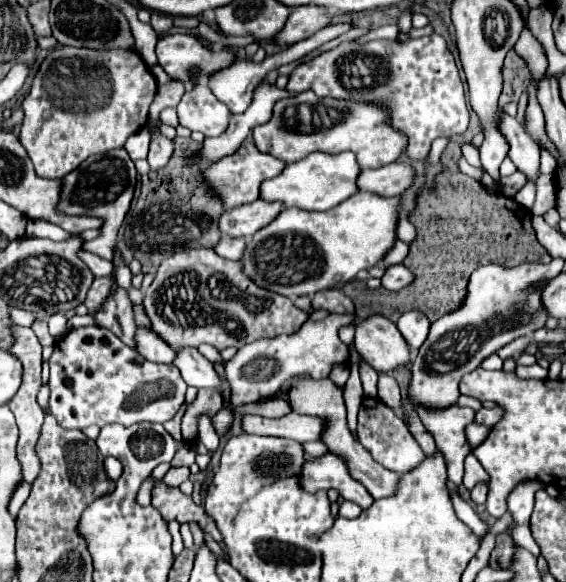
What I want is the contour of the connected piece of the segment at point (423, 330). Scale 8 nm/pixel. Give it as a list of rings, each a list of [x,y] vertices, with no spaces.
[[[408,311],[398,319],[398,329],[400,333],[406,337],[408,345],[412,349],[420,349],[420,345],[426,341],[428,337],[428,329],[430,329],[430,321],[426,319],[426,315],[418,313],[418,311]]]

